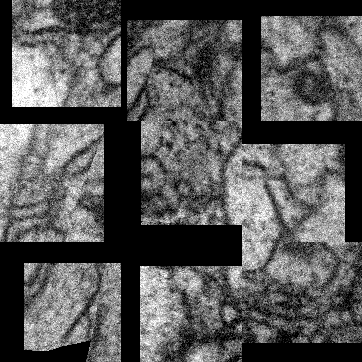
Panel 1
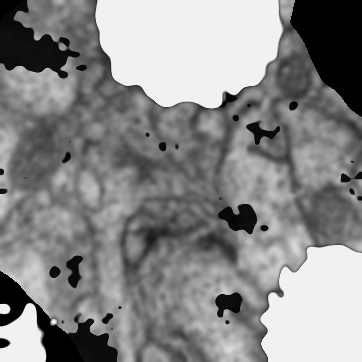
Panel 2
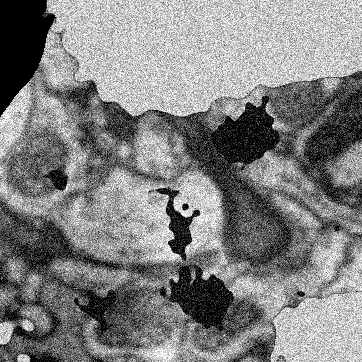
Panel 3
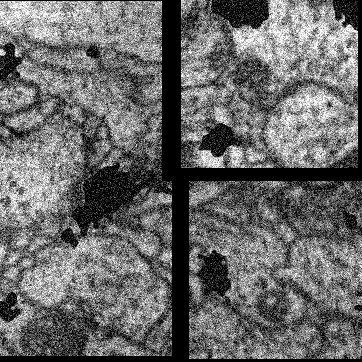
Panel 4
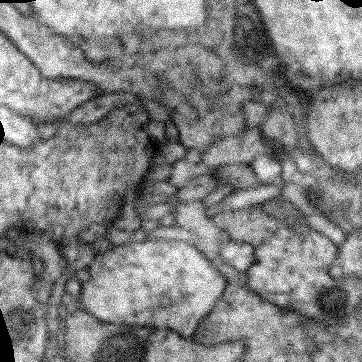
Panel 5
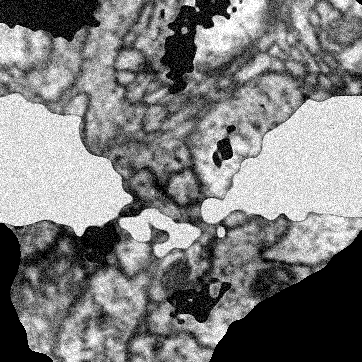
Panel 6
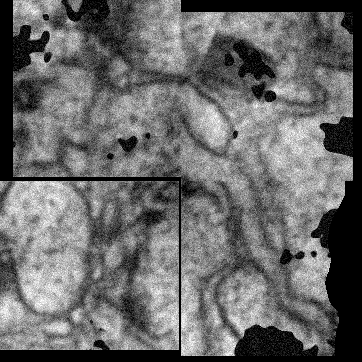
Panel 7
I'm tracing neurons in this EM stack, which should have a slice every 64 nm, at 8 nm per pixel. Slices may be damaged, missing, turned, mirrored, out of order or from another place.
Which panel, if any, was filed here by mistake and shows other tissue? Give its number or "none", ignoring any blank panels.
3

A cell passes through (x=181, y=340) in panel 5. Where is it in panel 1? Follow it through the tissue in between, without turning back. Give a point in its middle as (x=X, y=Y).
(x=322, y=239)

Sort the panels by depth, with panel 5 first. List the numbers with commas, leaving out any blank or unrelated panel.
5, 4, 2, 6, 7, 1

